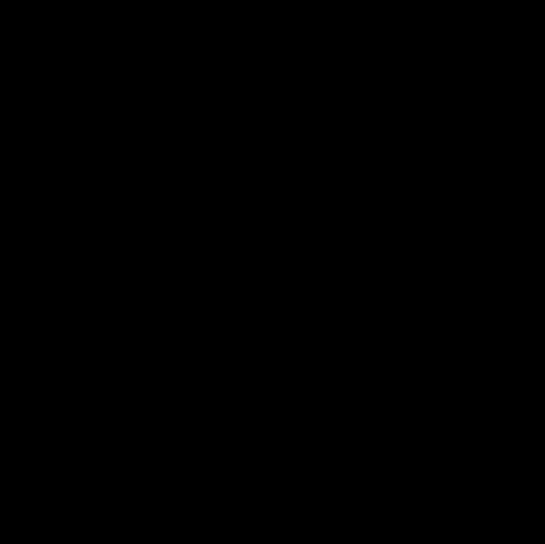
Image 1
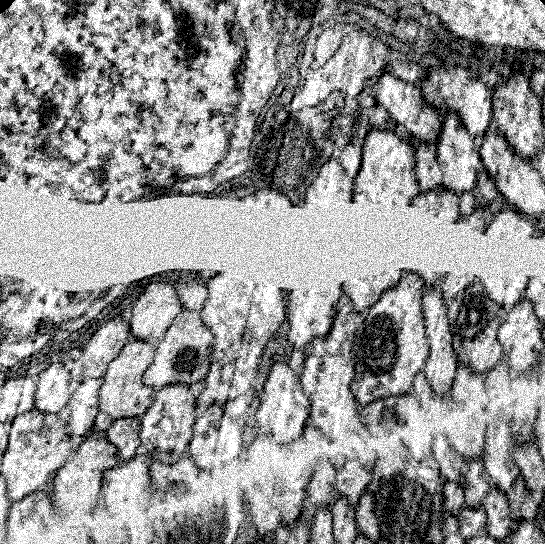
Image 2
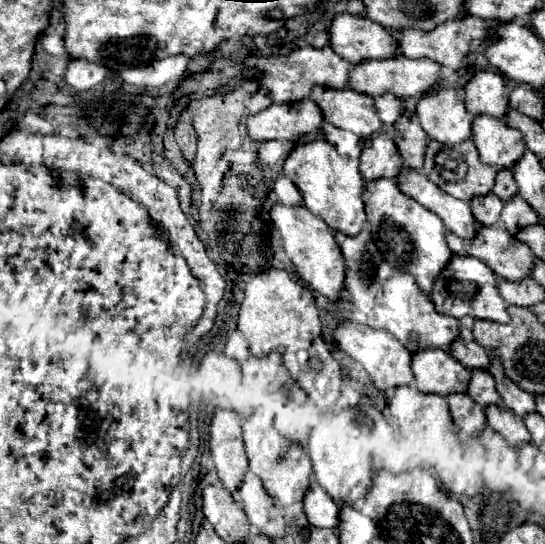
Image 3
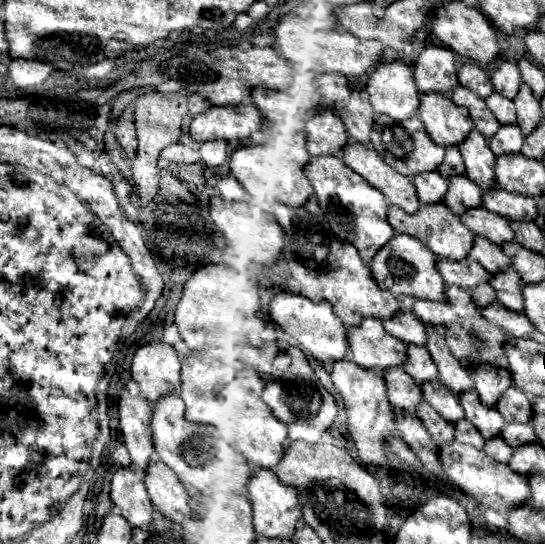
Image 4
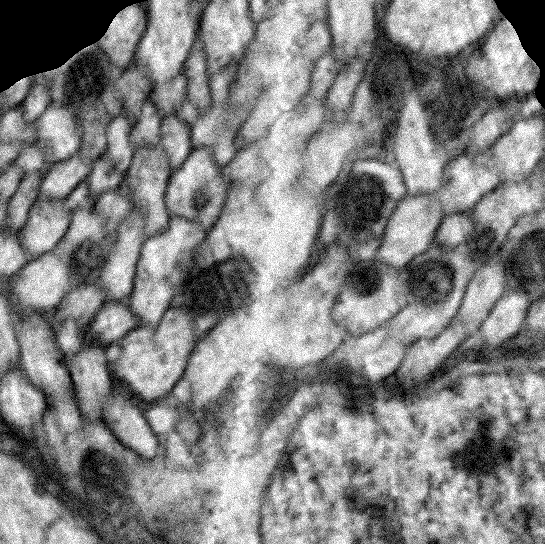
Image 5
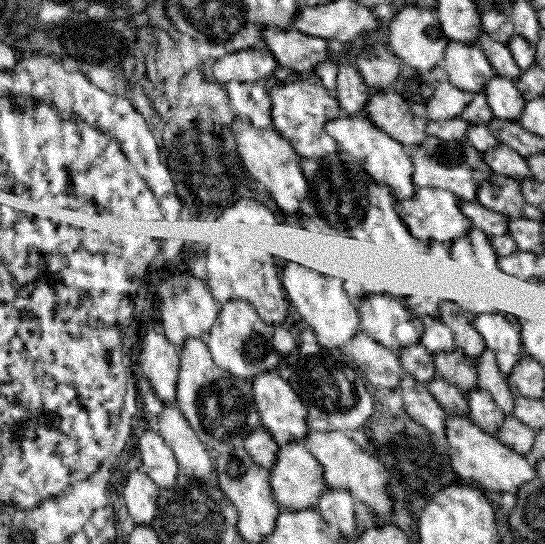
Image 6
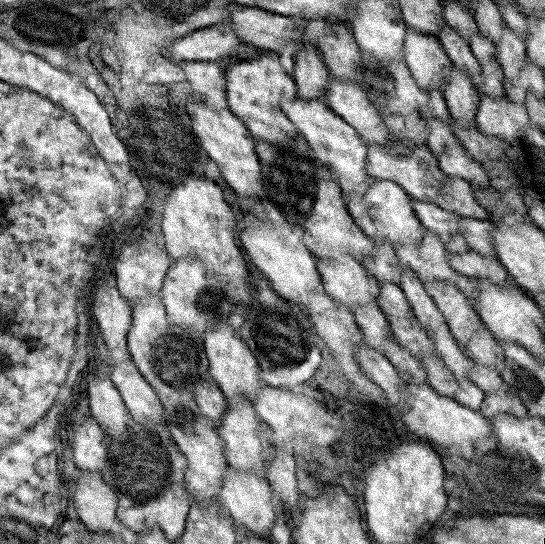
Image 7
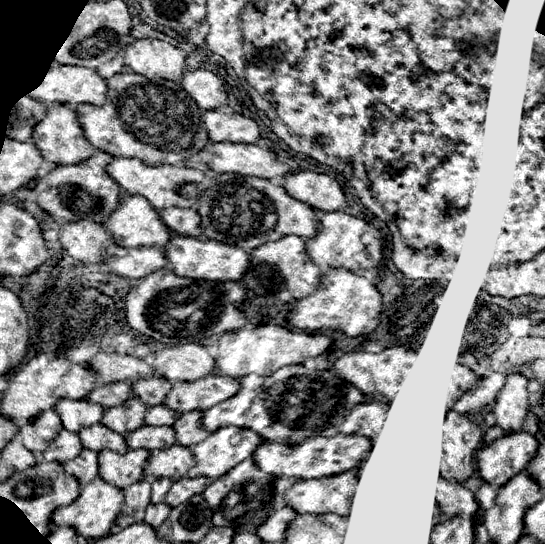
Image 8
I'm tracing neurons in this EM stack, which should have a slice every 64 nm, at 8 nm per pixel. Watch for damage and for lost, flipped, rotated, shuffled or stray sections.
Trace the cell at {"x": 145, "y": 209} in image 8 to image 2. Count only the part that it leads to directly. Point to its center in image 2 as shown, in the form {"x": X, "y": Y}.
{"x": 127, "y": 487}

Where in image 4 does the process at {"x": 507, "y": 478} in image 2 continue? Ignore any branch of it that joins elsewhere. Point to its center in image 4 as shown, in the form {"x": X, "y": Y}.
{"x": 495, "y": 227}

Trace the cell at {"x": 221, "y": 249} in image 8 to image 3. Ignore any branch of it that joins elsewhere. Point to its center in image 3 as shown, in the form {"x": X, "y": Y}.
{"x": 345, "y": 474}

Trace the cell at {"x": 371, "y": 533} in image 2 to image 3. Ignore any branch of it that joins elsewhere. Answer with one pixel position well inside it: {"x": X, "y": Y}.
{"x": 520, "y": 403}

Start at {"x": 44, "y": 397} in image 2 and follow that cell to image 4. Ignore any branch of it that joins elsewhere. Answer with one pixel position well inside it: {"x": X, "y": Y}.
{"x": 131, "y": 498}

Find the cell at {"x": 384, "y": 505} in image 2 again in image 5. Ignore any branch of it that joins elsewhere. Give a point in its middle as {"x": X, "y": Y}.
{"x": 216, "y": 128}

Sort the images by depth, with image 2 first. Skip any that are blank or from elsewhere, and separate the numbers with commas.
2, 3, 4, 5, 7, 6, 8

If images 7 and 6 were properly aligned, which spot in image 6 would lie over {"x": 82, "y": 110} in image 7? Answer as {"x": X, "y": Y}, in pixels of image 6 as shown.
{"x": 129, "y": 137}

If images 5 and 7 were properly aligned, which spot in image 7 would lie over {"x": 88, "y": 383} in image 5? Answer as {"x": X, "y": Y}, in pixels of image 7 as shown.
{"x": 271, "y": 28}

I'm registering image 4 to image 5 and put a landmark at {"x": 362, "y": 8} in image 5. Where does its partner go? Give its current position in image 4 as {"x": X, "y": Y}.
{"x": 473, "y": 483}

